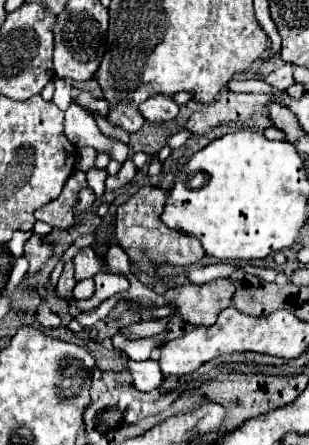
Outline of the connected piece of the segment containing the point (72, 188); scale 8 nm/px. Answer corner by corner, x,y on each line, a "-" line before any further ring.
75,171
67,179
67,185
64,185
59,197
47,204
47,208
43,207
35,211
36,220
41,220
59,229
69,229
71,225
79,223
79,219
73,215
73,209
79,203
81,189
85,187
87,187
85,173

